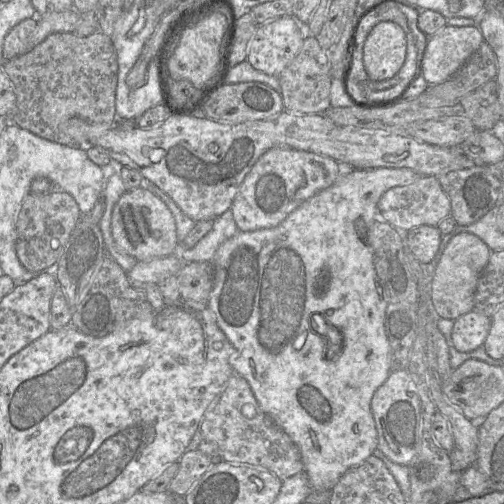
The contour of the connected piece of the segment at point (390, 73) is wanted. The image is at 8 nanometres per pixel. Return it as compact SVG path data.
M383 21L373 27L363 46L363 64L368 78L381 82L392 78L406 58L406 37L396 23Z

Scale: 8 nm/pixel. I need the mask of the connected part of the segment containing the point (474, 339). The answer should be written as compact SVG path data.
M475 309L454 320L451 339L459 352L471 352L483 346L491 325L491 317Z

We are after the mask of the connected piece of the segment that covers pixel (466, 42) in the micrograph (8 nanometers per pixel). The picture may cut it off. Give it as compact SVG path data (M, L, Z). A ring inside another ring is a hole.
M444 26L426 40L421 76L429 85L452 77L483 42L481 31L474 26Z

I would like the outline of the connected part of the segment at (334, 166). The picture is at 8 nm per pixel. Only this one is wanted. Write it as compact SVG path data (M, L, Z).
M271 148L245 176L231 206L239 231L273 228L304 201L332 186L341 176L341 164L319 154L292 148Z

